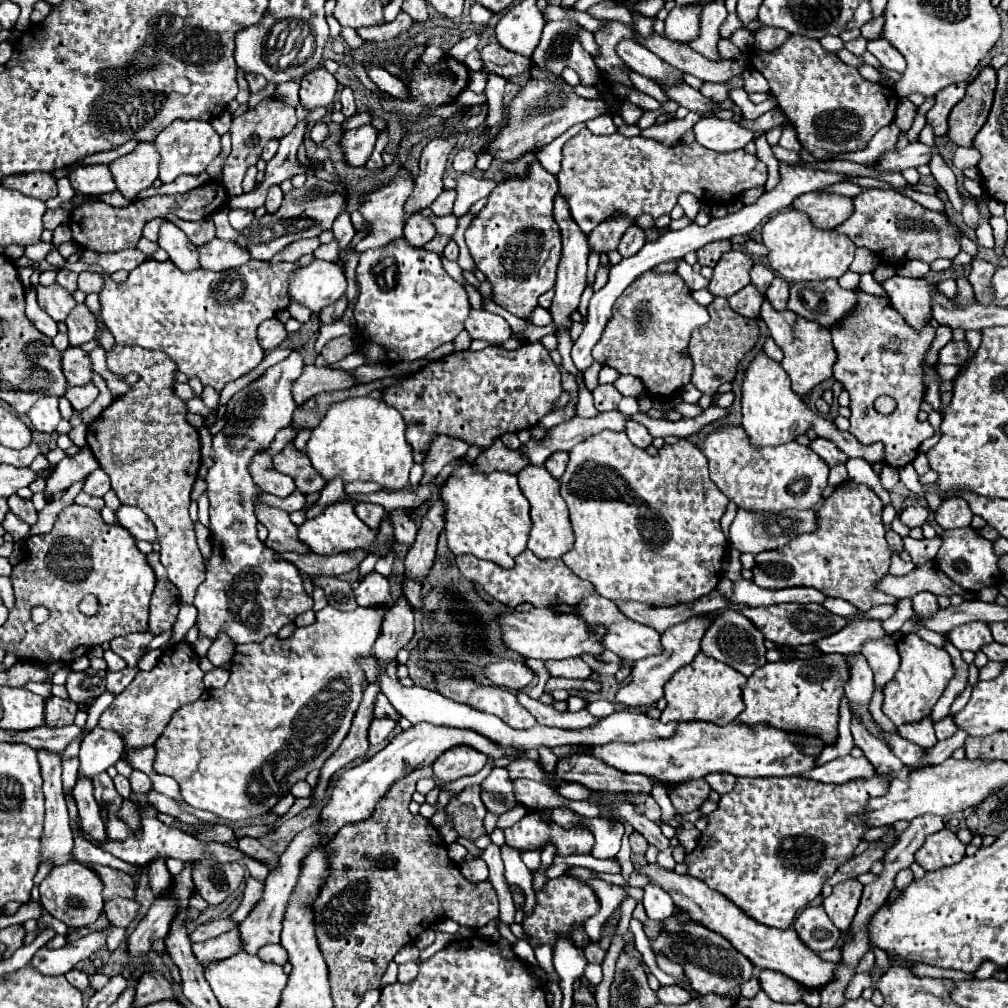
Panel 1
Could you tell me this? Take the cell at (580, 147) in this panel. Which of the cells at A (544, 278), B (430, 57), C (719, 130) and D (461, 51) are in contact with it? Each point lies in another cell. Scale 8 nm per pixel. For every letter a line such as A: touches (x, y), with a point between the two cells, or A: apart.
A: touches (557, 184)
B: apart
C: touches (714, 150)
D: apart

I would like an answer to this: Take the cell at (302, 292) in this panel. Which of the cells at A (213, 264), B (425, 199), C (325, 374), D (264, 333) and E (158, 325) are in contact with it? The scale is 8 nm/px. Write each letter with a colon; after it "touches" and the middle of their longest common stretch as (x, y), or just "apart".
A: apart
B: apart
C: apart
D: apart
E: touches (287, 284)

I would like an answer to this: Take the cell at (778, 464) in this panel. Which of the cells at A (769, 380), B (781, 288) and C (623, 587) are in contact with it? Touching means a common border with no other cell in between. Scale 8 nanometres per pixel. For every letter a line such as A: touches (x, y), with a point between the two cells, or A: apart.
A: touches (762, 446)
B: apart
C: touches (711, 478)

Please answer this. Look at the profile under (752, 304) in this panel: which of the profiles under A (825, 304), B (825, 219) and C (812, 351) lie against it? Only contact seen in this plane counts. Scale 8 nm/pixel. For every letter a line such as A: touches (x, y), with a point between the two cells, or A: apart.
A: apart
B: apart
C: touches (760, 308)

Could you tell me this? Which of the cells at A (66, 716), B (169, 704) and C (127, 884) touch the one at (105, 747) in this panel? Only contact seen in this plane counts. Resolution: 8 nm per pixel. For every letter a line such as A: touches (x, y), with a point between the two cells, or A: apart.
A: apart
B: touches (116, 732)
C: apart

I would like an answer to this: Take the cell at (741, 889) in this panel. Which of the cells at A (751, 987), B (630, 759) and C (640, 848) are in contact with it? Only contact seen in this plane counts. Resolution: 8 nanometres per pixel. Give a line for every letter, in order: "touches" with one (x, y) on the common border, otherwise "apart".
A: apart
B: touches (768, 777)
C: apart

